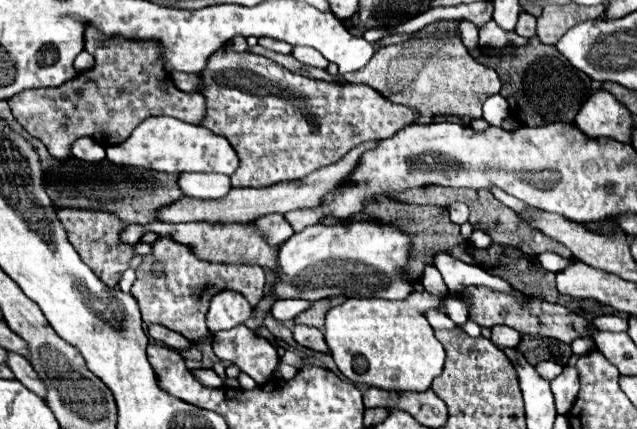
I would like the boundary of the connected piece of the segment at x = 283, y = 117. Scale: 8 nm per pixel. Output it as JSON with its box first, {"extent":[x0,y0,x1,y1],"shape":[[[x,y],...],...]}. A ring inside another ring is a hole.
{"extent":[201,46,415,188],"shape":[[[229,46],[221,48],[209,58],[201,76],[205,84],[203,96],[207,98],[207,114],[201,126],[225,136],[241,160],[241,166],[231,176],[231,186],[261,188],[257,184],[269,186],[281,180],[305,178],[311,172],[341,160],[357,144],[367,140],[383,140],[399,132],[399,128],[415,124],[415,108],[395,104],[375,92],[371,86],[305,78],[263,56],[251,52],[233,52]]]}

